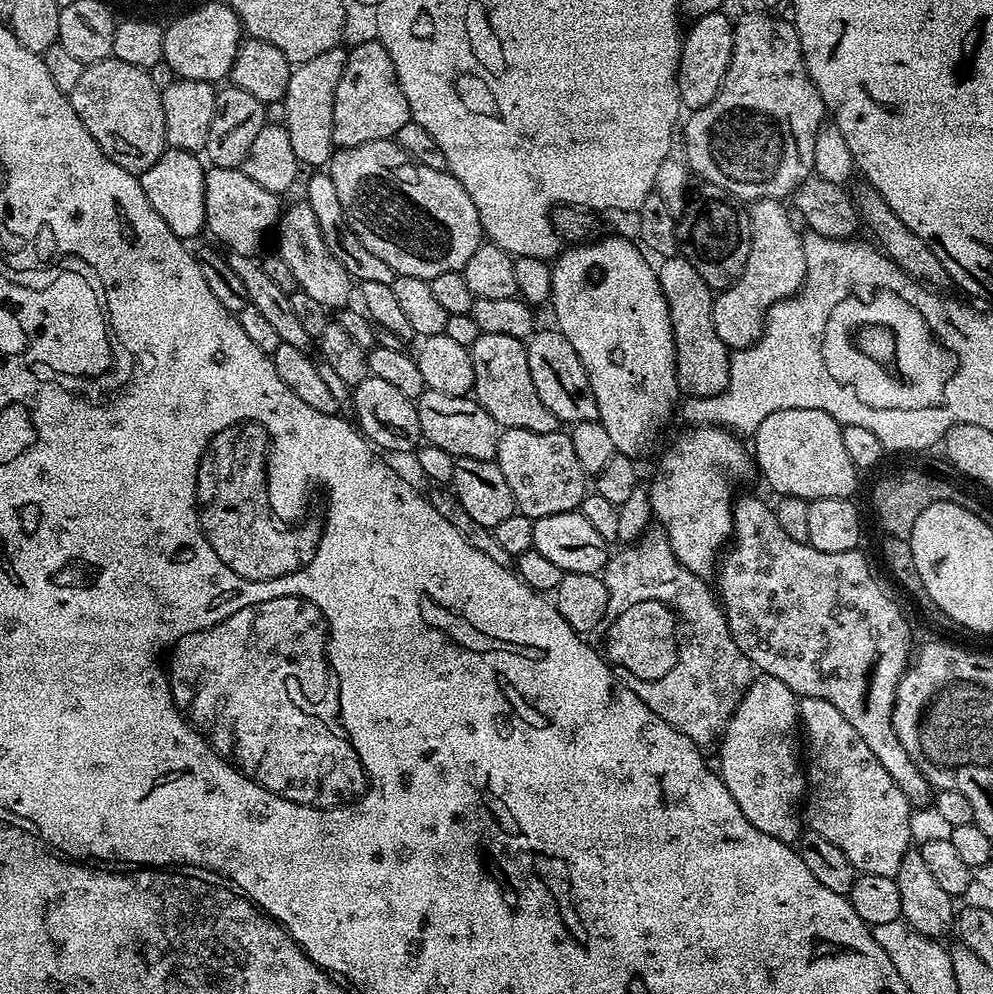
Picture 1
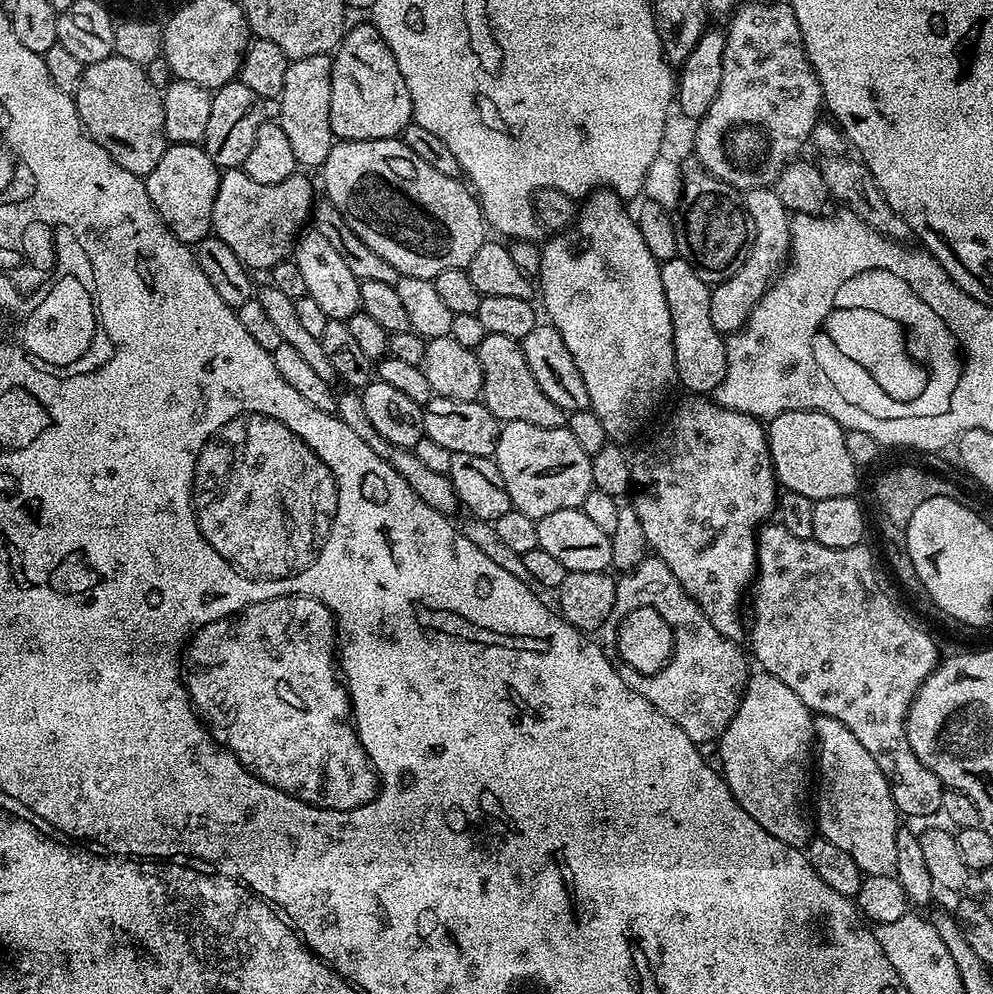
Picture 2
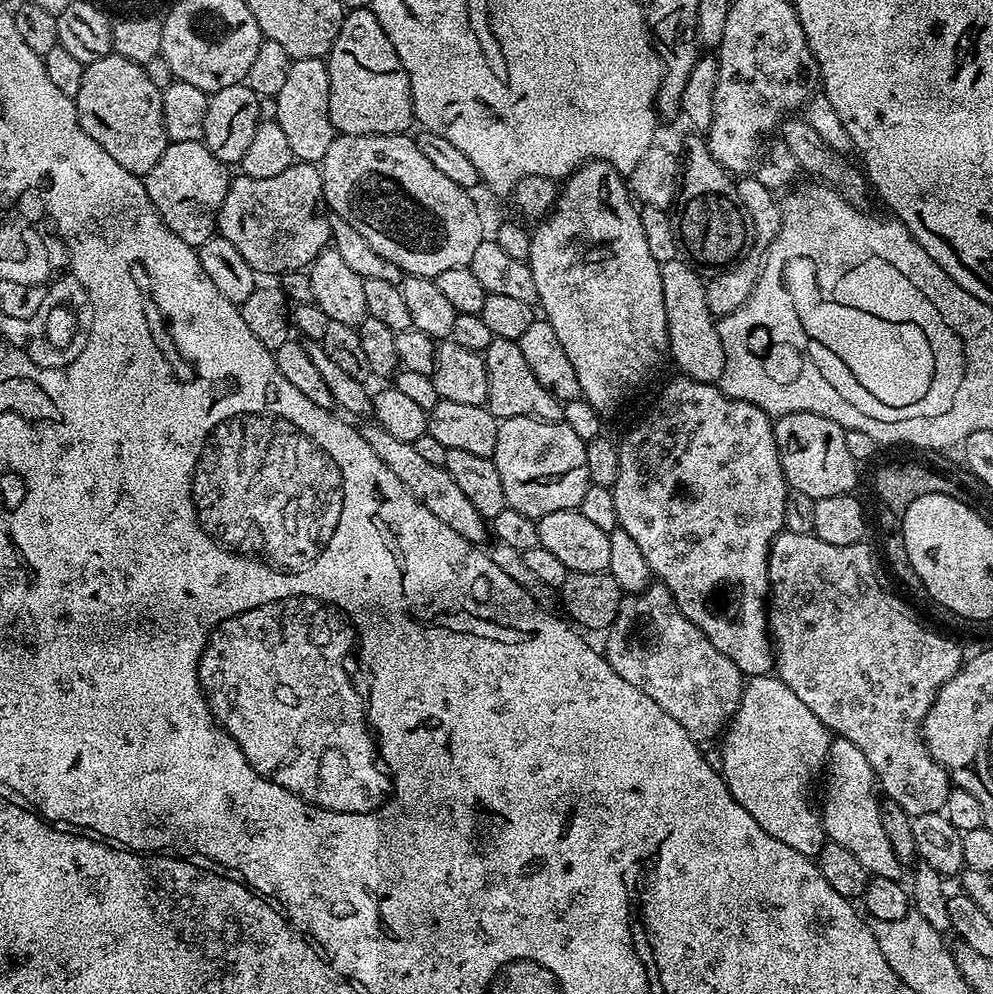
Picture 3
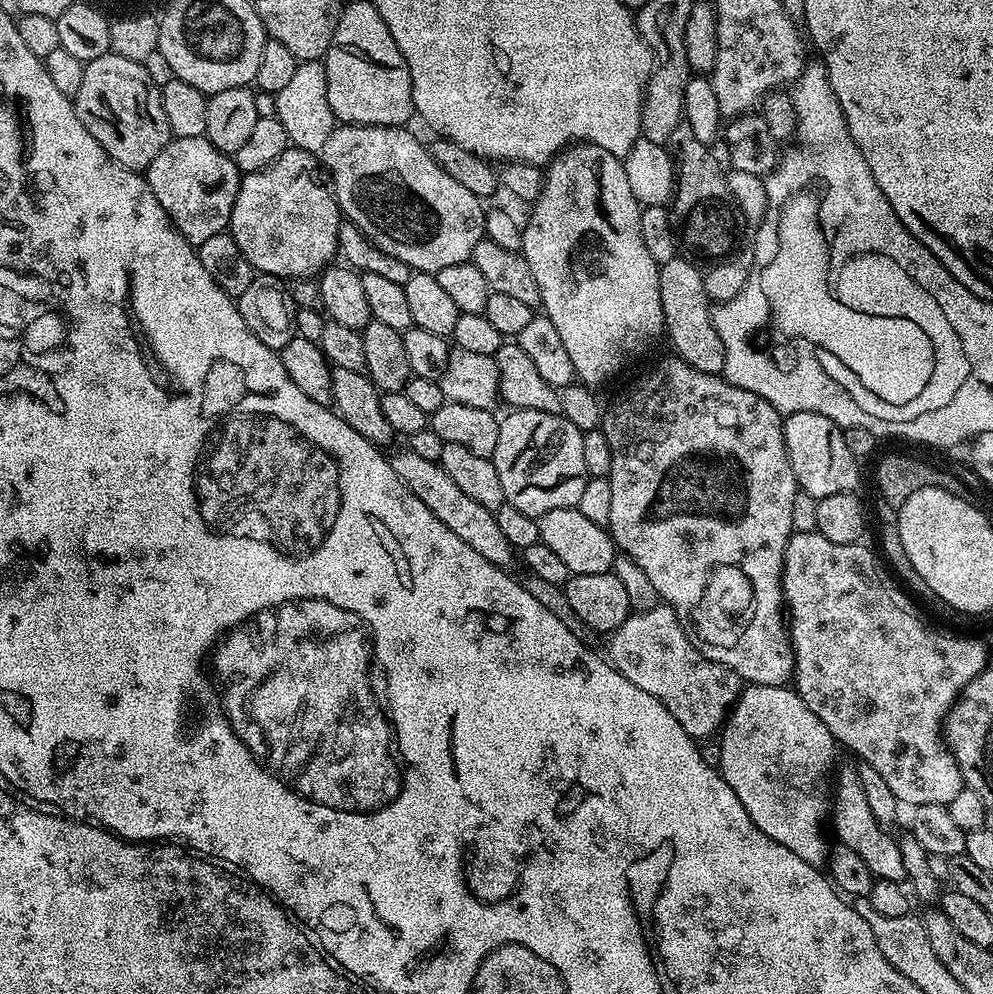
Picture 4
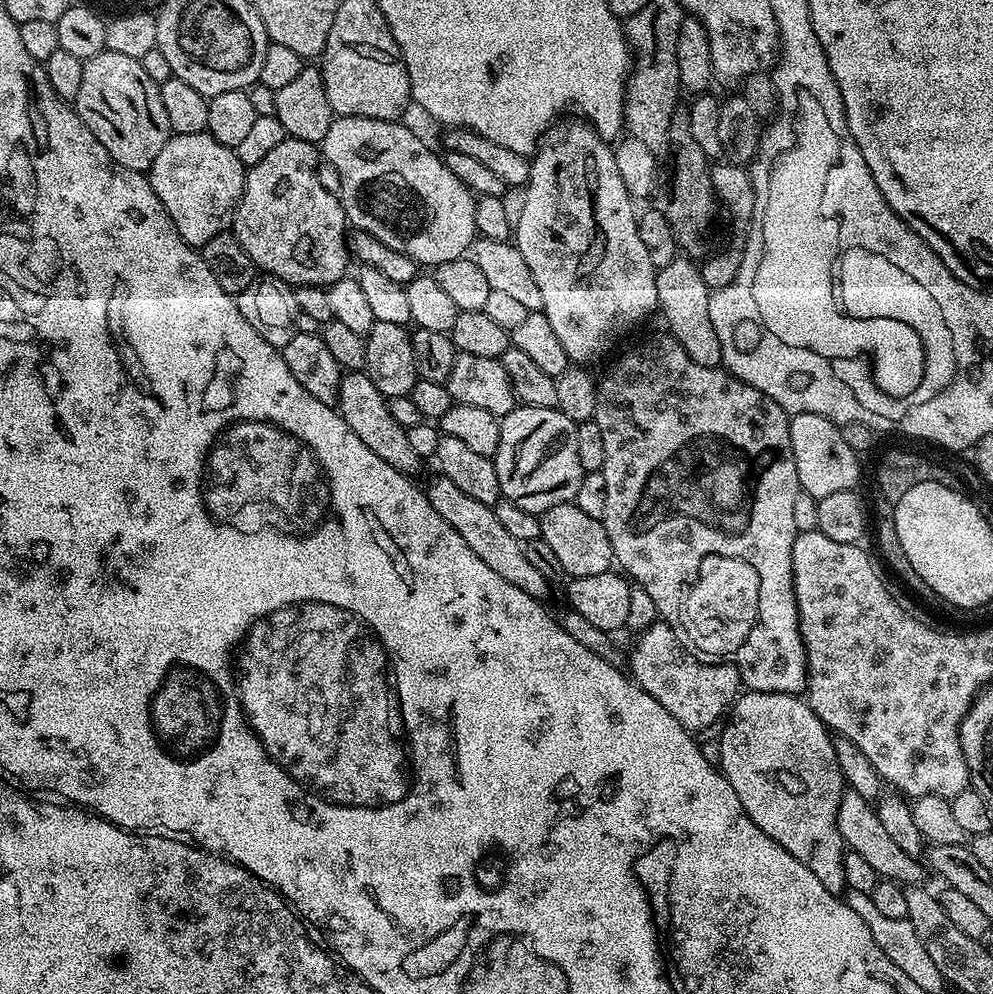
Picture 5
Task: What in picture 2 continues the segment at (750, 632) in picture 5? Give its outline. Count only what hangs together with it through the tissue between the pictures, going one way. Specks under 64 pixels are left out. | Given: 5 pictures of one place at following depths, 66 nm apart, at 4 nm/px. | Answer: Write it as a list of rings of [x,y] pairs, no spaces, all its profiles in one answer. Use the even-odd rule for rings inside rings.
[[[688,398],[684,405],[668,420],[668,425],[649,442],[645,448],[640,448],[631,457],[632,461],[632,488],[634,491],[630,496],[630,506],[638,514],[638,522],[642,522],[642,534],[646,534],[648,548],[678,578],[678,582],[690,594],[690,598],[710,618],[714,630],[722,634],[726,639],[736,642],[745,635],[746,628],[740,625],[740,603],[745,603],[746,593],[753,583],[756,575],[756,537],[758,529],[775,513],[776,501],[778,499],[778,481],[776,471],[772,468],[772,459],[768,453],[768,437],[766,428],[755,416],[747,416],[738,410],[722,408],[712,398]]]

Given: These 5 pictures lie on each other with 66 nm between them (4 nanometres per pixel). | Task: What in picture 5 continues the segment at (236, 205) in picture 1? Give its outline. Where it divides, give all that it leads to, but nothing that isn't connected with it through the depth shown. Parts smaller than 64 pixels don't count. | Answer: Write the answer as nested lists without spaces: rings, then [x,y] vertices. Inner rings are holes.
[[[285,138],[262,158],[262,162],[251,165],[244,177],[244,193],[236,206],[236,215],[230,225],[238,238],[242,250],[250,254],[252,263],[261,273],[276,276],[287,284],[315,284],[327,286],[345,279],[350,261],[348,237],[350,225],[340,205],[340,197],[320,181],[319,168],[322,168],[322,152],[317,145]]]

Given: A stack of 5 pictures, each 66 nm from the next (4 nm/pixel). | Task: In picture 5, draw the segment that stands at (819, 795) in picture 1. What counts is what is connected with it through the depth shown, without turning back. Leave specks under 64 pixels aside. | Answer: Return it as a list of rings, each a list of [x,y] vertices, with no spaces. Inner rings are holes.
[[[845,791],[838,806],[836,821],[847,851],[859,854],[867,864],[874,866],[877,877],[893,880],[895,884],[901,886],[920,886],[925,883],[923,881],[925,865],[923,863],[920,865],[921,861],[917,857],[906,854],[906,850],[902,850],[902,846],[896,845],[894,838],[890,838],[890,834],[886,834],[873,801],[862,798],[862,794],[857,792]]]

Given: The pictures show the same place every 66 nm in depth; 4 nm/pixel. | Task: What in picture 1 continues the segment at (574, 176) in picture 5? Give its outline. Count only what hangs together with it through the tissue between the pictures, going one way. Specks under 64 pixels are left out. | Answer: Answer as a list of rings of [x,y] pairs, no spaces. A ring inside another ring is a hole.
[[[608,236],[605,240],[595,240],[573,243],[571,246],[565,247],[560,255],[555,257],[554,263],[551,265],[552,298],[550,309],[552,308],[553,314],[556,315],[555,327],[564,335],[566,342],[570,342],[570,346],[574,346],[574,354],[578,354],[578,358],[582,362],[582,366],[586,370],[586,378],[590,378],[590,390],[594,390],[594,402],[598,402],[600,424],[606,426],[606,431],[610,433],[610,438],[614,441],[617,453],[622,456],[640,458],[643,452],[651,450],[652,443],[659,438],[660,431],[667,426],[668,419],[671,418],[672,411],[676,408],[676,396],[681,395],[680,383],[676,381],[676,347],[670,322],[670,310],[666,306],[666,298],[662,294],[657,269],[653,265],[651,268],[644,261],[645,253],[635,243],[632,245],[630,241],[623,240],[620,236]]]

